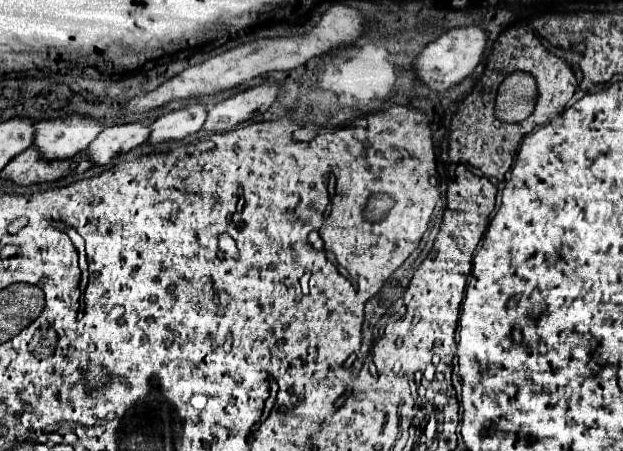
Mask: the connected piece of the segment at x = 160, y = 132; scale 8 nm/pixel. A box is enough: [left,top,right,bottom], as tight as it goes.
[148,105,206,145]

